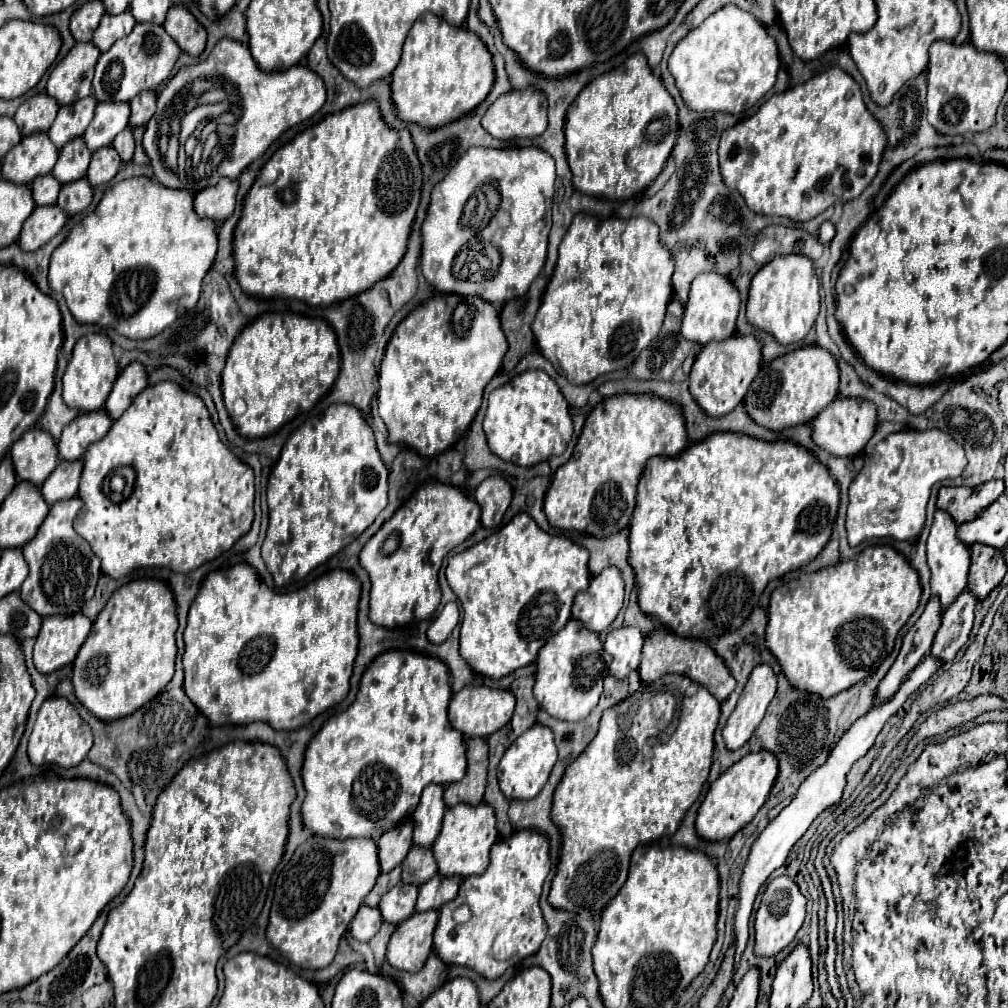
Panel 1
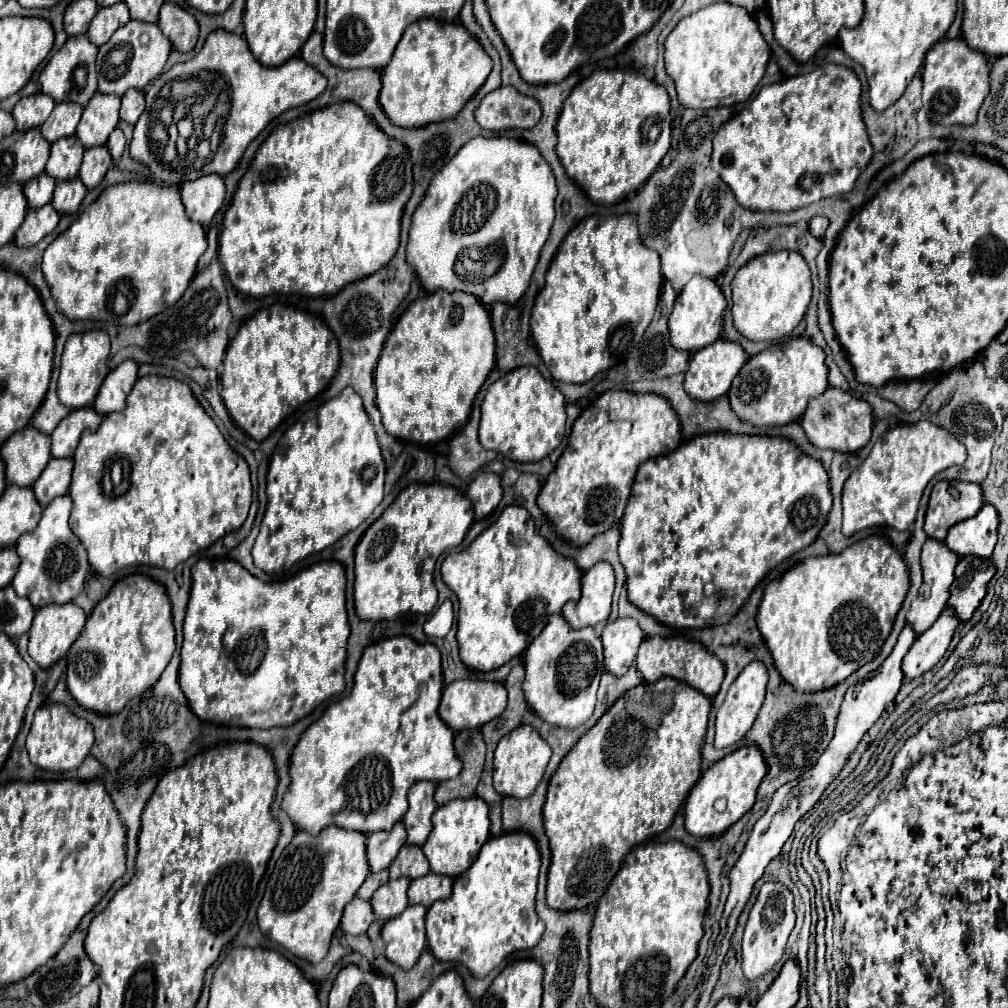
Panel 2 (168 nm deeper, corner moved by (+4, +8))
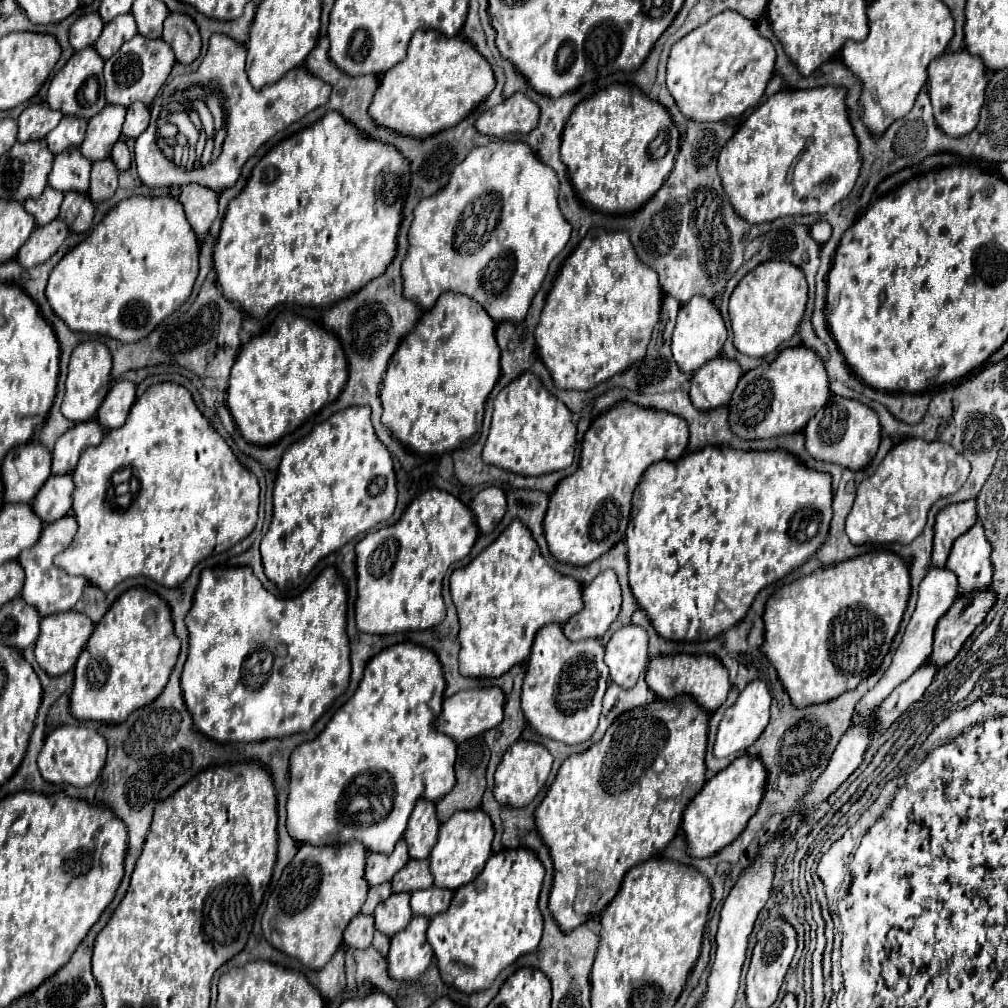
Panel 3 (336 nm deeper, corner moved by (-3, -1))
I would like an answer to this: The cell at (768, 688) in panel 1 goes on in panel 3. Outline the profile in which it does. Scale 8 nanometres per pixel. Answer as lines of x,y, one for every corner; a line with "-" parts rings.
755,679
751,681
737,697
737,701
725,711
723,721
719,723
719,731
717,731
717,741
715,741
715,749
713,755
715,757
727,757
739,751
745,751
747,747
751,747
757,737
763,733
763,729
769,723
769,705
771,705
771,695
769,689
763,681

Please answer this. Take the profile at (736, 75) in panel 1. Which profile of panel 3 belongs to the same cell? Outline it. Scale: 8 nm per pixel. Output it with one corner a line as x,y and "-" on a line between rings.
723,11
711,17
705,25
681,37
669,53
667,61
667,89
677,101
683,115
695,121
723,121
727,117
737,117
747,109
753,109
765,93
769,79
775,69
775,49
769,39
761,37
755,23
737,11

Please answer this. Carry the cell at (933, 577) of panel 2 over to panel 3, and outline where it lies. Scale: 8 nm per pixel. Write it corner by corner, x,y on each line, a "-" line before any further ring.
931,567
927,577
921,581
919,585
919,601
917,601
917,609
907,625
907,631
903,635
903,641
897,649
897,653
893,655
893,663
891,667
885,671
885,675
881,677
881,681
859,701
859,705
855,707
857,715
863,719
871,709
879,707
879,703
883,703
883,699
887,699
891,695
891,691
903,683
903,679
907,679
909,675
913,675
913,671
917,671
929,657
933,651
933,637
935,637
935,627
939,623
939,619
947,613
947,609
953,605
953,601
959,597
959,587
955,587
955,573
947,571
945,567

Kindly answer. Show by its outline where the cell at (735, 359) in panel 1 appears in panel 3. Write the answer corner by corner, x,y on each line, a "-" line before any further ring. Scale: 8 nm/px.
723,355
711,359
693,373
689,391
691,403
699,409
715,409
719,405
727,405
741,375
743,371
735,359
727,359

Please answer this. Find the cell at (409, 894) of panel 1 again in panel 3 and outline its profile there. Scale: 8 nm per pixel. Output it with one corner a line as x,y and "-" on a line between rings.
391,893
387,901
381,901
377,905
373,917
375,927
389,937
403,931
413,917
409,907
409,893

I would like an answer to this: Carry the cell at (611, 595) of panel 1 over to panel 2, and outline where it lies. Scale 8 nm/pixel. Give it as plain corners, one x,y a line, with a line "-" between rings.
608,562
594,564
582,574
582,598
568,602
562,608
562,616
572,628
586,628
604,622
610,616
610,604
614,594
614,570

